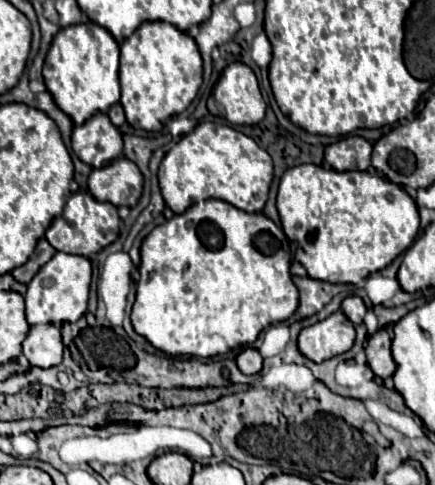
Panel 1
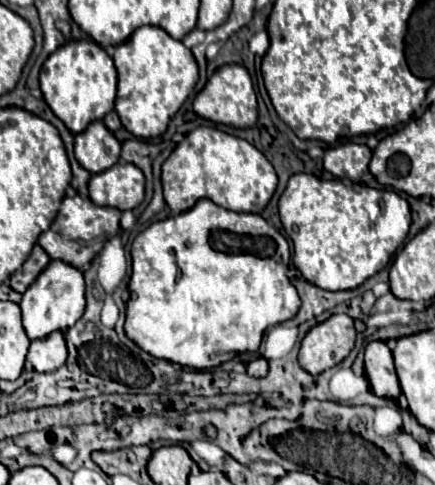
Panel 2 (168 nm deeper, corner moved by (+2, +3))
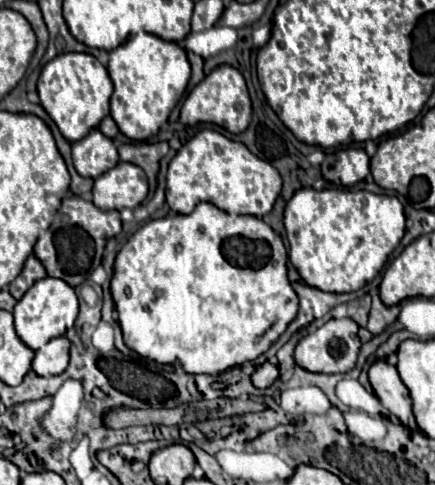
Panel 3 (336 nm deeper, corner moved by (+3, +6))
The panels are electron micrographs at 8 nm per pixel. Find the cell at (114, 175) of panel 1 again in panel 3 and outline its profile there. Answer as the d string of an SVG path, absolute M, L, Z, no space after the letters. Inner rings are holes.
M120 162L94 180L92 194L100 210L136 208L148 194L148 178L136 164Z

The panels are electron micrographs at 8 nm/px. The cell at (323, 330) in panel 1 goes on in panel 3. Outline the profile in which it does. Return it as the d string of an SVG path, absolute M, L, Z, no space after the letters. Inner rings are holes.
M350 318L342 320L328 320L322 328L316 332L304 336L294 350L294 360L300 368L308 372L324 372L324 374L344 374L350 372L356 366L356 358L360 352L360 340L358 340L358 324Z

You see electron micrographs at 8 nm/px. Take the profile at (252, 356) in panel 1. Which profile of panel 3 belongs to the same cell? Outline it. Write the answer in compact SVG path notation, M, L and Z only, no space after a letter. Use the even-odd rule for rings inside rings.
M264 362L264 364L258 366L256 372L252 374L252 384L254 384L256 388L264 390L264 388L272 386L272 384L276 382L276 378L278 378L278 368L272 366L270 362Z

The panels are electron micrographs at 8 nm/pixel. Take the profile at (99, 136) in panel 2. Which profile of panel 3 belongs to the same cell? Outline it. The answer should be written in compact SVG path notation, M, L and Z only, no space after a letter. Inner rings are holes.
M98 128L72 144L72 158L76 172L84 178L96 178L120 162L116 146Z

